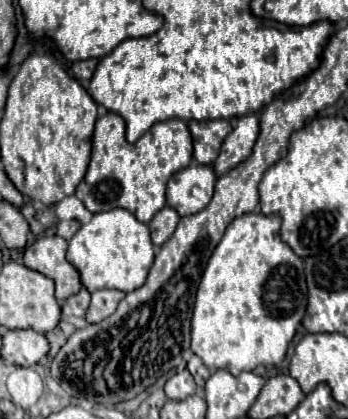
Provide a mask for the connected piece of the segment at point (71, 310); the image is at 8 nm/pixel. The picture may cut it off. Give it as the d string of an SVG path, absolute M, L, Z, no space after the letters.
M81 289L77 295L69 297L61 307L63 307L63 315L75 315L75 317L83 317L85 311L89 309L89 301L91 301L91 293L87 289Z

